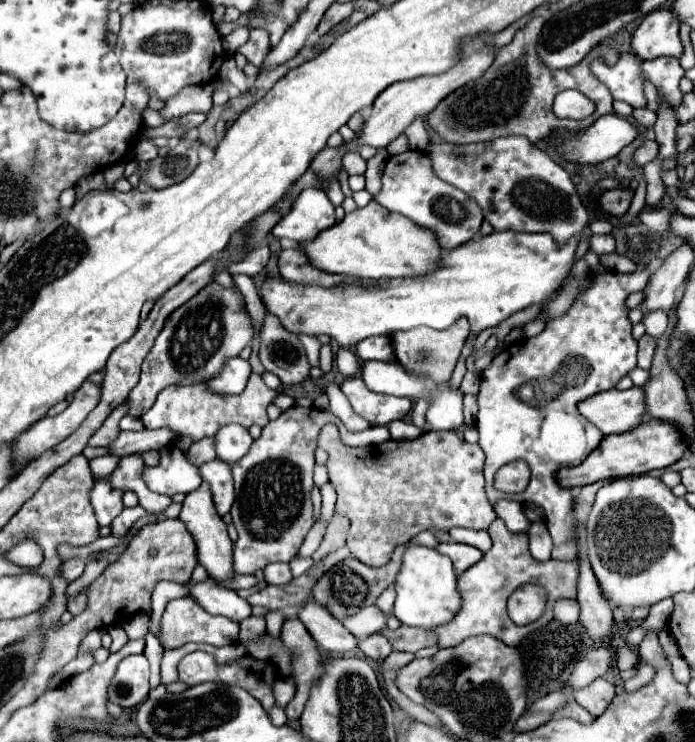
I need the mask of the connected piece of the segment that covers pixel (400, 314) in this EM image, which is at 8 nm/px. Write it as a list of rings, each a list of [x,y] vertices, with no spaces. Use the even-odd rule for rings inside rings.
[[[494,231],[442,253],[436,269],[420,277],[358,281],[330,289],[266,277],[260,297],[266,313],[276,315],[290,333],[328,335],[348,349],[372,335],[392,335],[420,325],[448,329],[460,317],[470,321],[474,335],[482,329],[496,327],[516,311],[542,303],[550,291],[558,289],[574,265],[576,245],[578,237],[558,247],[548,233]]]

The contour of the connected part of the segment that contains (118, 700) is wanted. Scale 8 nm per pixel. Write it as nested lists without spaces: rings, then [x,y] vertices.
[[[144,655],[124,657],[108,687],[108,699],[120,707],[136,707],[148,697],[148,679],[150,665]]]

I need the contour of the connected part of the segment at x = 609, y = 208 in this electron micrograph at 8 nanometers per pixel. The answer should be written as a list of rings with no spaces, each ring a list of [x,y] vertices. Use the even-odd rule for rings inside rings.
[[[612,189],[612,191],[606,191],[602,197],[600,197],[600,207],[610,213],[610,215],[624,215],[632,203],[632,197],[634,197],[634,191],[632,189]]]

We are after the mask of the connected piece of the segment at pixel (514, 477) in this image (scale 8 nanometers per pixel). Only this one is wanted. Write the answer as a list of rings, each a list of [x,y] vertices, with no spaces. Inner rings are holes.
[[[514,461],[504,465],[496,473],[496,489],[505,493],[520,493],[530,481],[530,469],[524,461]]]

